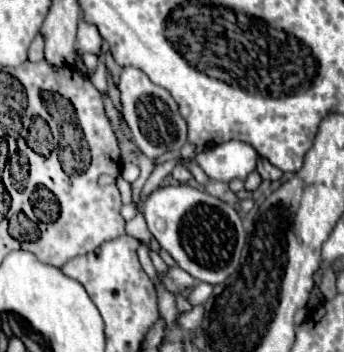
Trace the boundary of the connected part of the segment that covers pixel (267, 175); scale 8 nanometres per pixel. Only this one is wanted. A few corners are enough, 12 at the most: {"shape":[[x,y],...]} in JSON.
{"shape":[[266,159],[258,161],[256,171],[262,179],[282,177],[282,171],[272,167]]}

